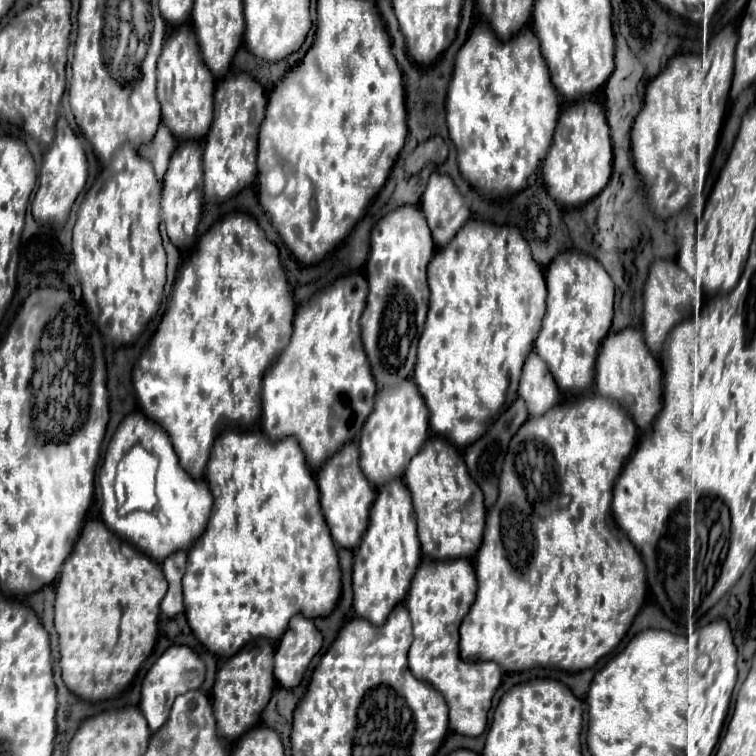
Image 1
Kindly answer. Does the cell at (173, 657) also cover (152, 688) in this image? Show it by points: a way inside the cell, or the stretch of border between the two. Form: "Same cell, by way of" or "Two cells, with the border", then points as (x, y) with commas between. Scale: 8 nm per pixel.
Same cell, by way of (164, 687)

